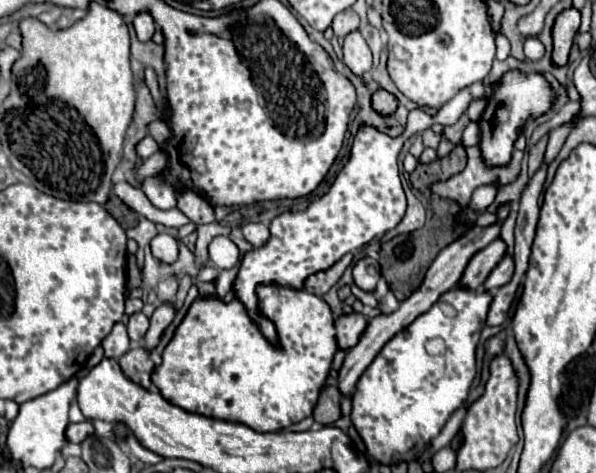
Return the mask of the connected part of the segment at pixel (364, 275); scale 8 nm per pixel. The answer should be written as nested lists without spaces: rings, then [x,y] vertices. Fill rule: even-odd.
[[[365,257],[361,259],[355,267],[353,267],[353,279],[355,279],[355,285],[367,293],[375,291],[377,287],[377,281],[379,281],[379,263],[371,257]]]

